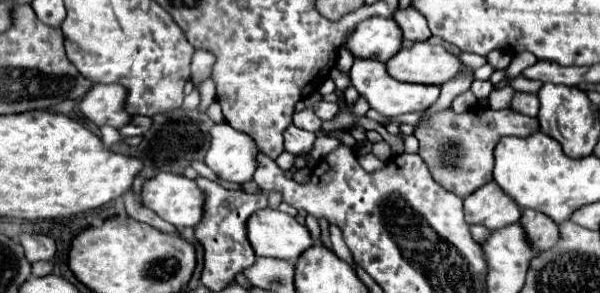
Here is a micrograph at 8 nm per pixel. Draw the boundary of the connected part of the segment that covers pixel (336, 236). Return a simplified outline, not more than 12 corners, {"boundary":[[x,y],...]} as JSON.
{"boundary":[[331,226],[333,250],[341,260],[351,264],[351,252],[343,242],[341,230]]}

